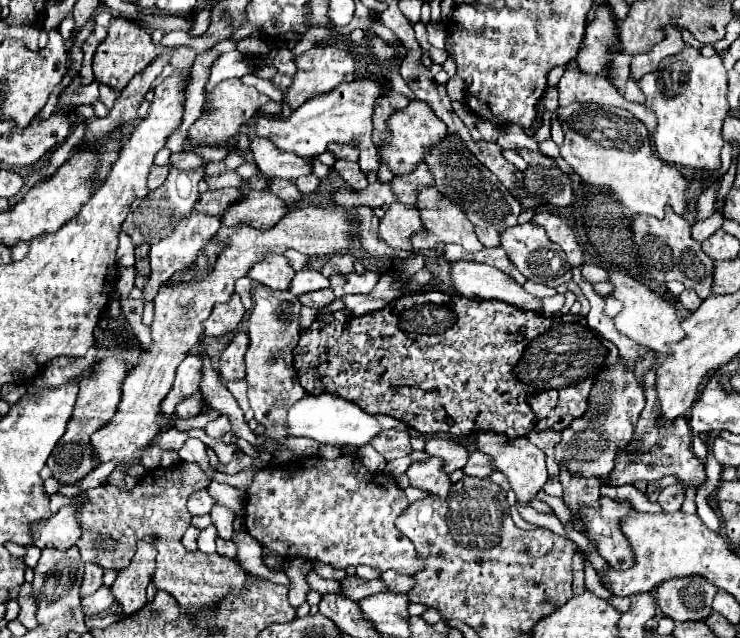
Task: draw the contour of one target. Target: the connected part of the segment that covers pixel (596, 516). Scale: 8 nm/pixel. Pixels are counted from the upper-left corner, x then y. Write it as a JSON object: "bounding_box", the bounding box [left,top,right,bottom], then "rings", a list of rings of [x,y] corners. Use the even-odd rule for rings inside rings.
{"bounding_box":[582,498,635,570],"rings":[[[600,498],[598,510],[582,508],[584,526],[594,538],[598,554],[614,570],[627,570],[635,562],[632,548],[618,526],[630,510],[632,506],[628,502],[616,502],[612,498]]]}

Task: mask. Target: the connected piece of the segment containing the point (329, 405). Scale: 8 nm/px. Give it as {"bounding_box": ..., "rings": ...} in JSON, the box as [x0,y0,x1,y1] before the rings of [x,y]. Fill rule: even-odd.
{"bounding_box":[284,392,380,446],"rings":[[[326,392],[318,394],[318,396],[306,394],[298,402],[294,402],[288,408],[284,428],[286,428],[288,436],[306,436],[306,438],[312,438],[320,444],[334,444],[334,446],[344,446],[344,444],[364,446],[380,432],[380,426],[374,416],[366,414],[354,402],[348,402],[340,396],[326,394]]]}

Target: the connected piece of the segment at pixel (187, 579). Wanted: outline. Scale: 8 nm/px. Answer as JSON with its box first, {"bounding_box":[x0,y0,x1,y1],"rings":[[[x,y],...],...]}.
{"bounding_box":[78,462,246,610],"rings":[[[178,462],[170,468],[162,468],[162,476],[156,476],[156,470],[148,470],[144,478],[132,490],[116,490],[116,486],[100,486],[100,494],[80,500],[78,520],[82,522],[82,540],[84,544],[92,542],[94,550],[88,556],[88,562],[98,564],[104,570],[122,570],[132,562],[136,554],[136,542],[146,540],[158,550],[156,570],[152,584],[158,590],[172,594],[180,606],[186,610],[198,610],[200,606],[212,606],[222,596],[230,592],[242,592],[246,572],[240,568],[236,558],[220,554],[204,554],[200,550],[188,552],[180,538],[190,526],[190,514],[186,510],[186,500],[192,492],[208,488],[210,478],[198,464]]]}

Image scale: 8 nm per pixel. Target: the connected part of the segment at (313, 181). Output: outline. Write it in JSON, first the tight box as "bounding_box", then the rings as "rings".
{"bounding_box":[296,174,320,196],"rings":[[[306,174],[306,176],[300,176],[300,178],[296,180],[296,184],[298,184],[298,188],[302,190],[302,194],[306,196],[306,194],[316,192],[316,188],[318,188],[320,180],[318,180],[314,174]]]}

